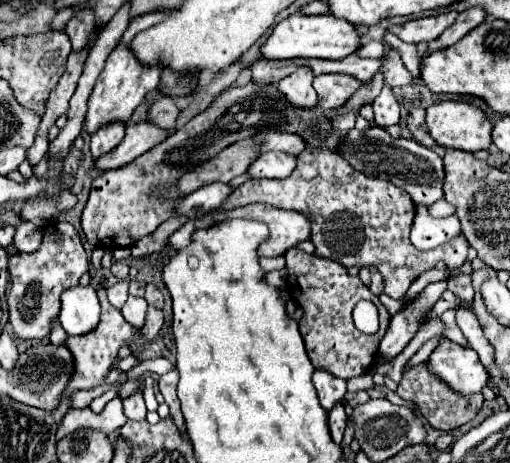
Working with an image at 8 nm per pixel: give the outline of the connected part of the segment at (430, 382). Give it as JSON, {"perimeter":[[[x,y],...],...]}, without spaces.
{"perimeter":[[[424,364],[406,370],[400,384],[398,384],[398,396],[410,402],[416,402],[420,414],[438,430],[454,430],[462,424],[466,424],[468,420],[472,420],[478,410],[482,408],[482,394],[476,396],[452,396],[452,392],[448,392],[448,388],[444,388],[444,384],[440,384],[440,380],[436,380],[436,376],[428,376],[428,370],[424,368]]]}

